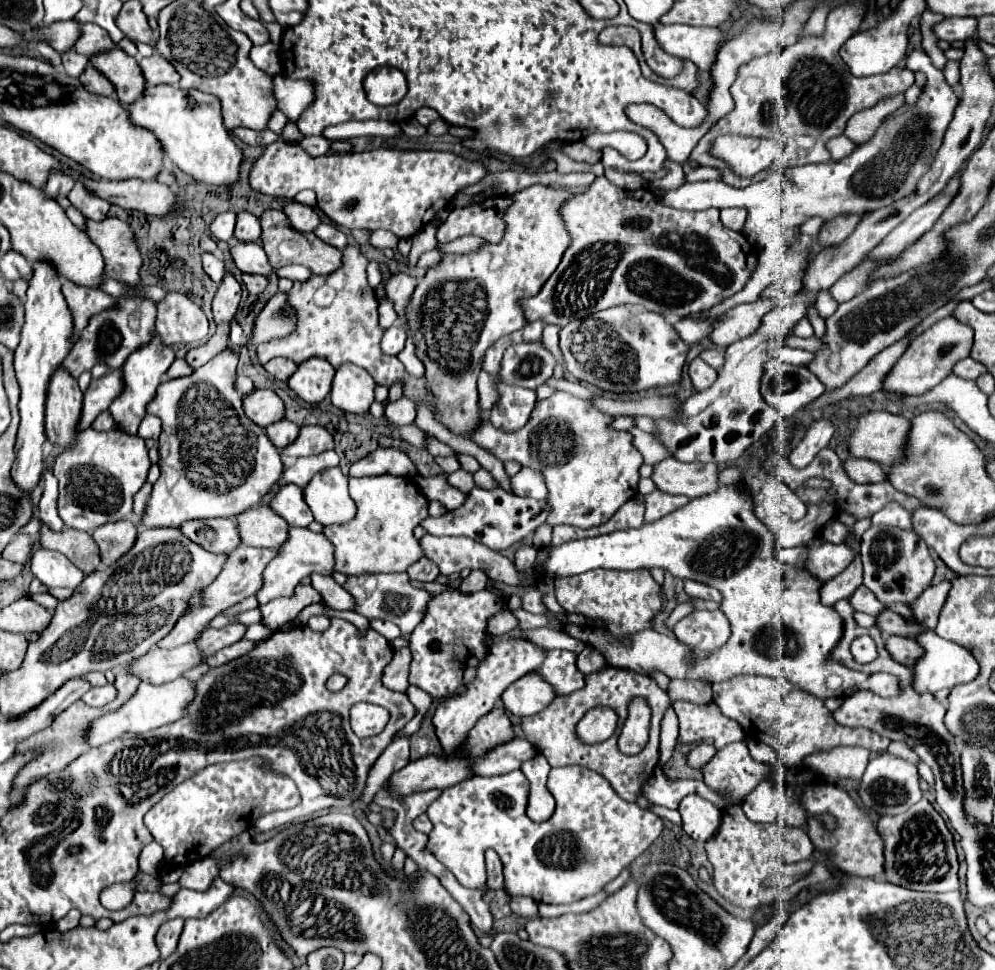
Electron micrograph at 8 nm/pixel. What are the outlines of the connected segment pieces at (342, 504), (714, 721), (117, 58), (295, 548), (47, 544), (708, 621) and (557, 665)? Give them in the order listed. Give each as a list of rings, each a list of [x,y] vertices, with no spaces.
[[[339,467],[319,471],[303,489],[303,499],[321,525],[345,523],[355,517],[355,503],[347,493],[347,477]]]
[[[679,701],[673,707],[679,717],[679,737],[677,737],[679,745],[693,745],[705,737],[713,737],[715,745],[723,747],[727,743],[745,737],[739,723],[727,719],[713,701],[705,705]]]
[[[105,51],[103,55],[95,55],[95,59],[89,59],[89,63],[115,85],[115,91],[121,101],[133,103],[143,93],[145,79],[141,75],[141,69],[137,61],[125,51]]]
[[[291,527],[287,543],[283,543],[283,547],[277,549],[275,559],[271,559],[271,563],[263,571],[263,587],[257,593],[257,599],[259,599],[261,605],[265,605],[265,603],[269,603],[269,599],[293,595],[295,587],[301,583],[303,577],[309,577],[311,573],[331,575],[333,565],[335,565],[335,561],[333,561],[333,545],[327,543],[327,537],[323,533],[313,533],[309,529]]]
[[[41,523],[39,529],[39,543],[45,549],[63,553],[75,567],[79,567],[85,575],[93,573],[101,567],[99,559],[99,547],[91,539],[89,533],[77,531],[77,529],[63,529],[63,531],[51,531],[45,523]]]
[[[693,611],[675,625],[673,633],[689,649],[687,663],[693,665],[727,643],[729,621],[721,611]]]
[[[553,649],[547,651],[543,665],[537,669],[557,695],[571,695],[585,685],[585,675],[575,667],[575,653]]]

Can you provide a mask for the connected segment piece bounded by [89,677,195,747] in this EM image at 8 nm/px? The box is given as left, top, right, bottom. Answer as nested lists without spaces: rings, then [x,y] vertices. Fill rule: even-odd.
[[[183,677],[171,681],[171,683],[163,683],[163,685],[151,685],[151,683],[141,683],[137,693],[115,713],[109,713],[101,719],[97,719],[89,731],[89,743],[91,747],[99,747],[115,737],[119,737],[125,731],[133,731],[133,733],[145,733],[151,731],[155,727],[161,727],[165,723],[177,721],[185,709],[185,705],[193,699],[195,695],[195,685]]]

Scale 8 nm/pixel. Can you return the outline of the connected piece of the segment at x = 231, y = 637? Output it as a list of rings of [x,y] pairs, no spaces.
[[[231,623],[223,629],[207,629],[201,633],[199,637],[199,651],[203,651],[203,655],[213,655],[223,647],[233,645],[235,641],[239,641],[245,633],[245,625],[241,623]]]

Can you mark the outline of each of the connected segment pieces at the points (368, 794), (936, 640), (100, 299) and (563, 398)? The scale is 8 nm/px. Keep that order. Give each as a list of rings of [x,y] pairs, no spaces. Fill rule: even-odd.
[[[393,739],[389,743],[389,747],[381,753],[381,757],[375,761],[373,769],[369,771],[369,777],[367,777],[367,787],[363,789],[363,795],[359,797],[359,807],[363,811],[369,809],[369,805],[373,803],[375,795],[379,793],[379,787],[383,783],[387,783],[387,779],[403,769],[405,765],[409,763],[409,739]]]
[[[923,631],[923,635],[917,635],[915,641],[923,647],[923,657],[919,657],[919,663],[915,663],[915,691],[923,691],[923,693],[937,693],[941,689],[953,689],[955,685],[961,683],[969,683],[977,677],[979,673],[979,665],[973,659],[973,655],[947,639],[941,639],[935,631]]]
[[[67,281],[63,283],[63,295],[75,317],[75,337],[73,337],[75,341],[79,339],[81,331],[87,327],[87,323],[93,315],[97,315],[99,311],[109,311],[109,309],[117,307],[115,297],[111,297],[109,293],[77,287]]]
[[[557,391],[553,397],[543,399],[537,403],[529,423],[515,433],[505,433],[497,431],[491,421],[483,423],[477,433],[471,437],[477,445],[483,449],[489,449],[495,457],[501,461],[519,461],[523,467],[537,469],[545,475],[545,483],[549,489],[549,505],[551,505],[551,515],[547,517],[549,525],[575,525],[581,529],[595,527],[599,523],[605,523],[625,501],[629,501],[637,493],[637,483],[639,483],[639,467],[643,463],[643,457],[639,451],[631,445],[631,435],[627,431],[613,431],[609,429],[609,423],[613,421],[611,415],[601,413],[599,409],[591,407],[587,401],[577,399],[569,393]]]

